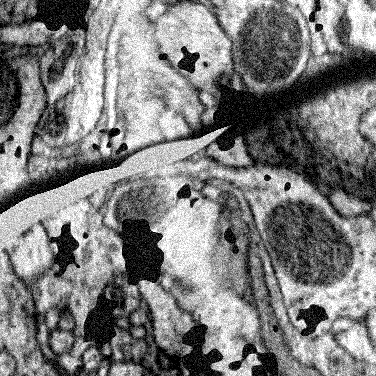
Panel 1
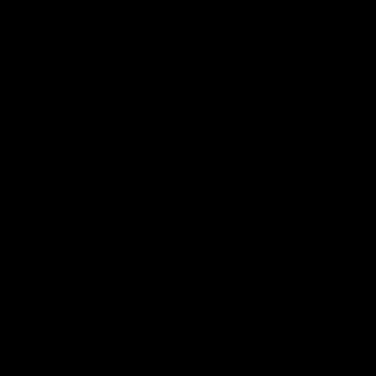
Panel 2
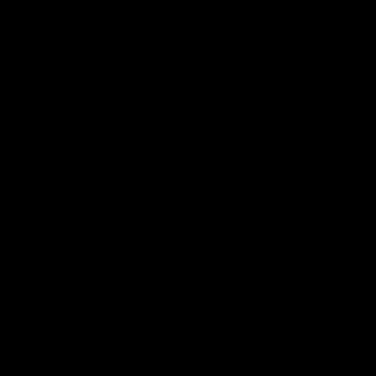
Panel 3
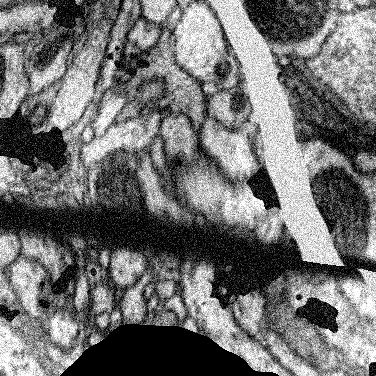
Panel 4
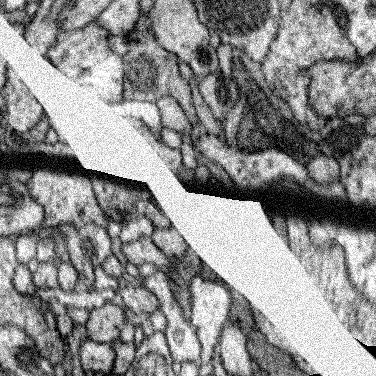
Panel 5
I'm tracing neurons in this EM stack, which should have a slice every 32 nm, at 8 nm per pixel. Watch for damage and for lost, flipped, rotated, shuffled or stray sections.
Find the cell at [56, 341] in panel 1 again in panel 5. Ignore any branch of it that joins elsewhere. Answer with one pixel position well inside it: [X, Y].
[48, 276]

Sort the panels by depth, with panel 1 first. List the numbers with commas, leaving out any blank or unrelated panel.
1, 4, 5

